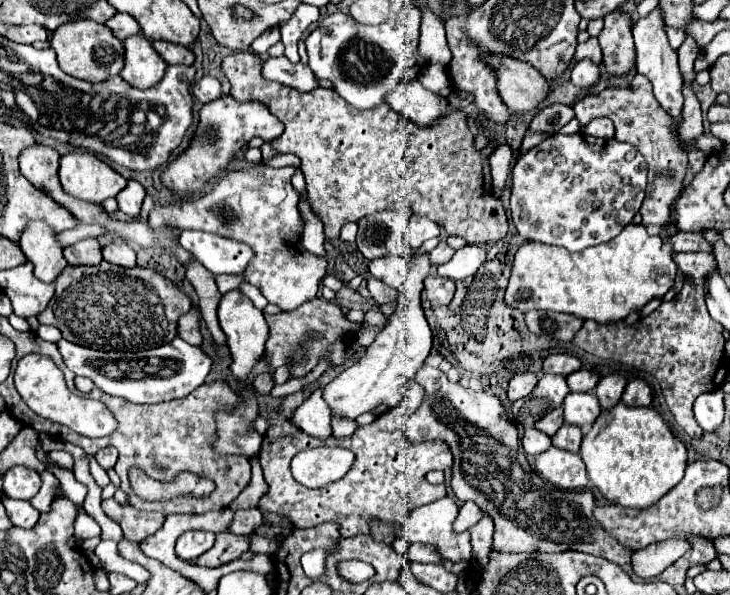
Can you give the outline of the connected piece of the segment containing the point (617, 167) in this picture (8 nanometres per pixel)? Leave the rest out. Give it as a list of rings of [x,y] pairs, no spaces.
[[[585,133],[547,137],[519,157],[511,171],[511,219],[527,241],[583,251],[607,243],[631,223],[647,185],[645,157],[629,143]]]

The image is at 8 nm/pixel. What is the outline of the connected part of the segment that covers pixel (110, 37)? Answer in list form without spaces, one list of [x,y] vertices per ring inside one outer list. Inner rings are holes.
[[[91,19],[69,21],[63,27],[55,29],[55,33],[51,37],[51,47],[57,51],[59,67],[75,79],[99,83],[99,81],[105,81],[109,77],[117,75],[123,69],[123,55],[125,55],[123,43],[111,33],[111,29],[107,29],[105,25],[95,23]]]

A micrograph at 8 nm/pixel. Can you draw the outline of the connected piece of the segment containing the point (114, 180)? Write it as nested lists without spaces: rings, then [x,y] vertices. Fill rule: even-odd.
[[[89,151],[63,155],[59,179],[65,193],[93,203],[115,197],[127,185],[127,179],[123,179],[117,171],[113,171],[107,163]]]

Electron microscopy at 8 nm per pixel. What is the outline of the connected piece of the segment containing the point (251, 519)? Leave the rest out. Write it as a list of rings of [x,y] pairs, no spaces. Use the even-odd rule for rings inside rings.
[[[239,509],[233,513],[229,531],[235,535],[249,535],[251,531],[261,525],[261,511],[259,509]]]

